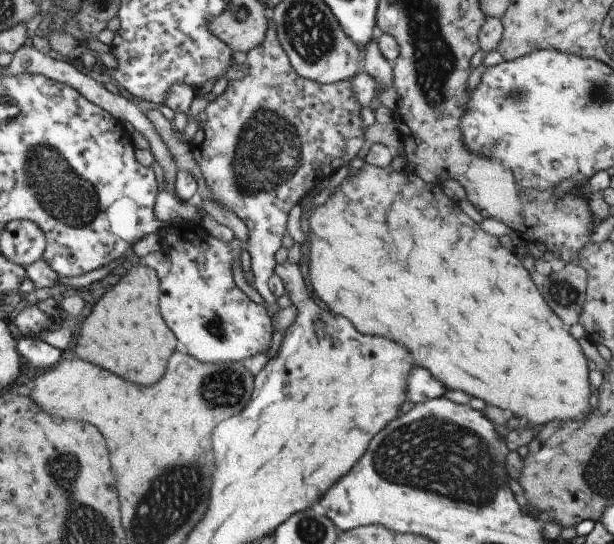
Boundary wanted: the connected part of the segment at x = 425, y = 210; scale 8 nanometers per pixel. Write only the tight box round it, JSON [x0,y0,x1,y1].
[306,162,592,426]

